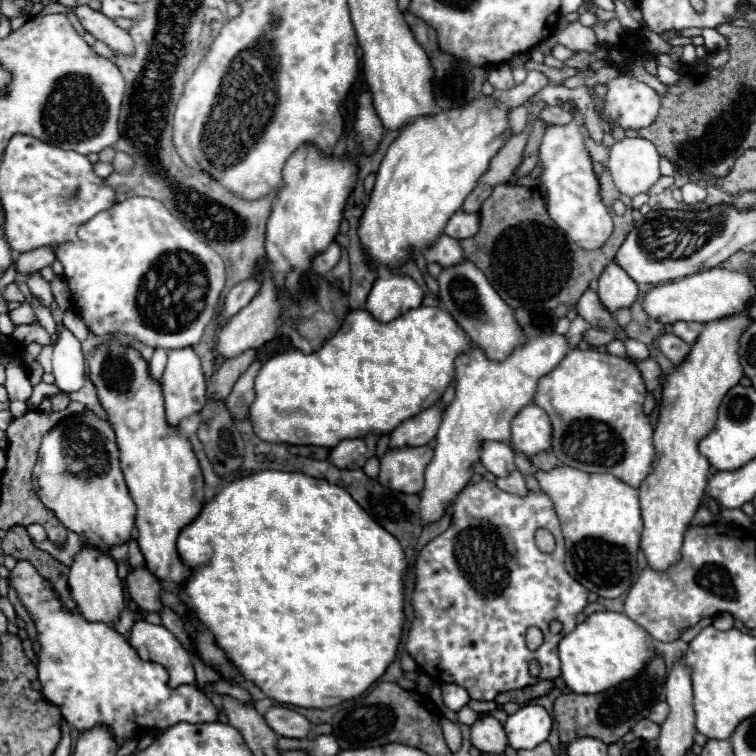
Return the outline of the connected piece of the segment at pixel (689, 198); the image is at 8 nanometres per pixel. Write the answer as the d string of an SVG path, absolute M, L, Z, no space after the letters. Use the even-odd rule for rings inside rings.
M685 184L681 188L681 192L683 192L683 202L689 204L689 206L693 206L697 202L703 202L705 196L707 196L707 190L701 188L701 186L697 186L697 184Z

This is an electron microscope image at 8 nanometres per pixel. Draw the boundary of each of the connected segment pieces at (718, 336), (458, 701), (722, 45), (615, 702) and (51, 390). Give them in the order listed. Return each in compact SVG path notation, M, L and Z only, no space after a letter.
M741 312L737 316L729 316L725 320L715 320L715 322L705 324L697 344L691 348L685 362L679 364L667 376L667 380L663 384L661 414L659 414L659 420L655 426L655 436L653 436L655 456L657 456L655 468L641 482L641 488L639 488L641 518L643 518L641 550L647 558L647 566L655 572L663 572L681 560L685 532L687 532L697 508L701 506L701 500L703 500L705 488L707 488L707 478L709 478L709 460L699 452L699 440L703 440L713 430L713 424L717 422L717 408L719 408L725 392L729 392L729 388L733 388L733 384L737 384L743 376L743 368L741 368L739 356L737 356L737 344L739 344L741 332L749 326L749 322L751 320L747 318L747 312Z
M441 684L441 692L443 692L443 702L447 708L459 712L463 706L469 704L469 694L465 692L465 688L457 686L457 684Z
M703 29L702 37L704 38L705 47L709 52L723 51L727 47L727 40L716 29Z
M653 658L643 672L635 680L627 680L615 688L609 688L601 694L561 694L555 700L555 720L559 724L559 738L563 746L569 746L577 738L597 738L605 744L613 744L621 740L633 726L647 718L653 704L659 700L663 682L667 676L667 668L661 658Z
M41 382L41 384L37 384L37 386L33 388L33 400L35 400L35 402L41 402L43 398L53 396L57 390L59 390L59 388L57 388L55 384L45 384L45 382Z

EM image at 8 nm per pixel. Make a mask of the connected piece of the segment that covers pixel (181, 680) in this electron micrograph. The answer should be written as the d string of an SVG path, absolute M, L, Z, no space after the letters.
M139 620L131 628L129 644L137 650L141 660L165 666L165 670L169 672L171 688L195 682L191 654L165 626L155 626L145 620Z

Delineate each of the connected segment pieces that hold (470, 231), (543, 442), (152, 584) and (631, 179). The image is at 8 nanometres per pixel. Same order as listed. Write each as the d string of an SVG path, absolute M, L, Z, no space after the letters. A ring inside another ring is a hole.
M455 212L451 220L445 226L445 234L453 236L457 240L465 240L475 236L479 230L479 216L477 214L465 214L465 212Z
M537 404L525 406L511 424L511 442L525 456L535 456L551 450L553 426L543 408Z
M147 568L133 570L127 576L127 586L129 586L131 598L137 602L137 606L141 606L141 610L147 610L147 612L161 610L161 600L159 600L161 584Z
M623 138L609 148L607 170L613 176L617 190L629 198L649 192L661 178L659 152L645 138Z

